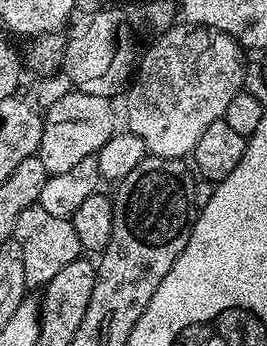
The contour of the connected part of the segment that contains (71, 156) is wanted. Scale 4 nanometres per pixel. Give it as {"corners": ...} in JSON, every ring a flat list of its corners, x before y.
{"corners":[[78,89,61,96,56,104,45,107,42,119,42,144,36,157,44,164,47,175,71,171,80,160,95,157,98,150,116,133,114,110,111,99,104,96,86,95]]}

